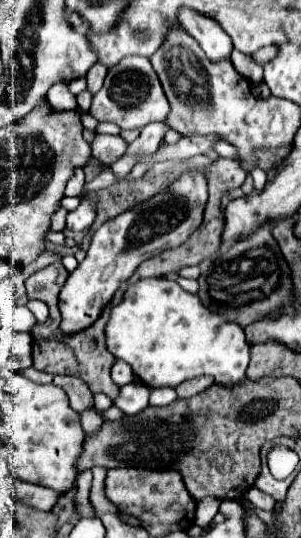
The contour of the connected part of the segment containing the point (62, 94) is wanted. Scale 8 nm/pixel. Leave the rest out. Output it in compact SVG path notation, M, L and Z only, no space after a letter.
M59 83L59 85L53 85L47 93L47 99L51 103L51 107L55 111L71 111L71 109L77 109L77 101L75 101L75 95L69 91L67 83Z

